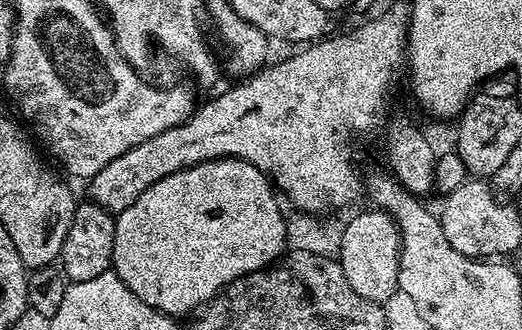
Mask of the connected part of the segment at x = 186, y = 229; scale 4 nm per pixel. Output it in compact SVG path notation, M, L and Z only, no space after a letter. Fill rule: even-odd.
M238 157L203 161L158 179L115 218L111 268L142 303L160 313L199 310L225 285L272 265L285 252L286 213L276 202L277 190L267 173Z

